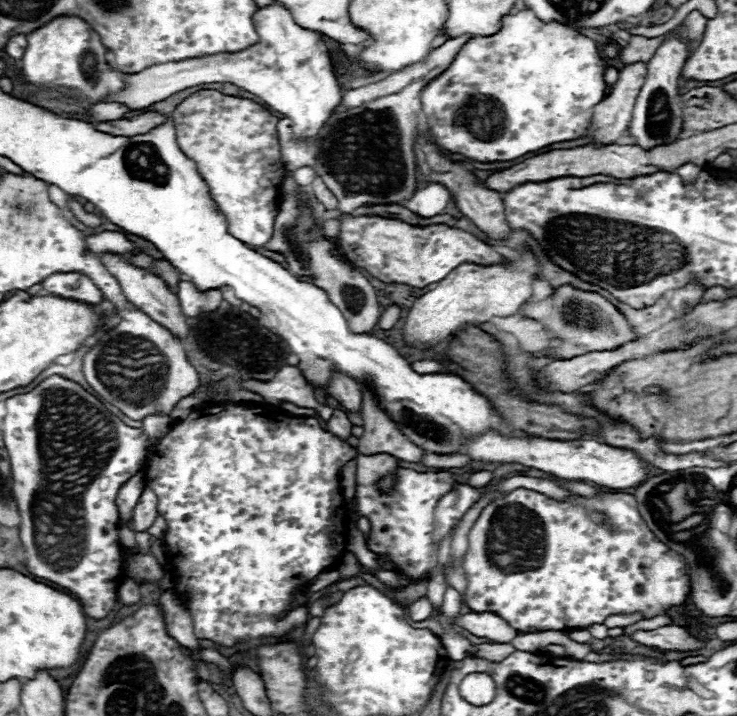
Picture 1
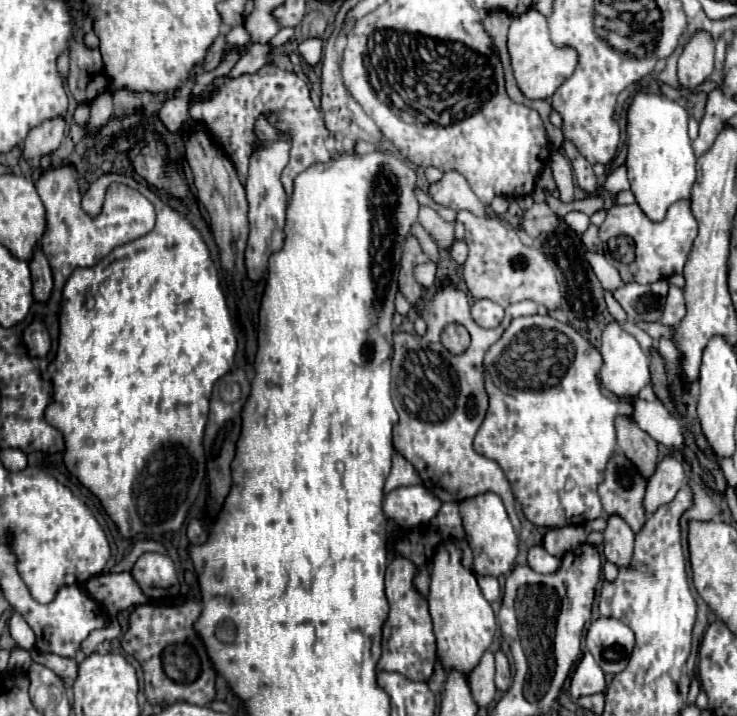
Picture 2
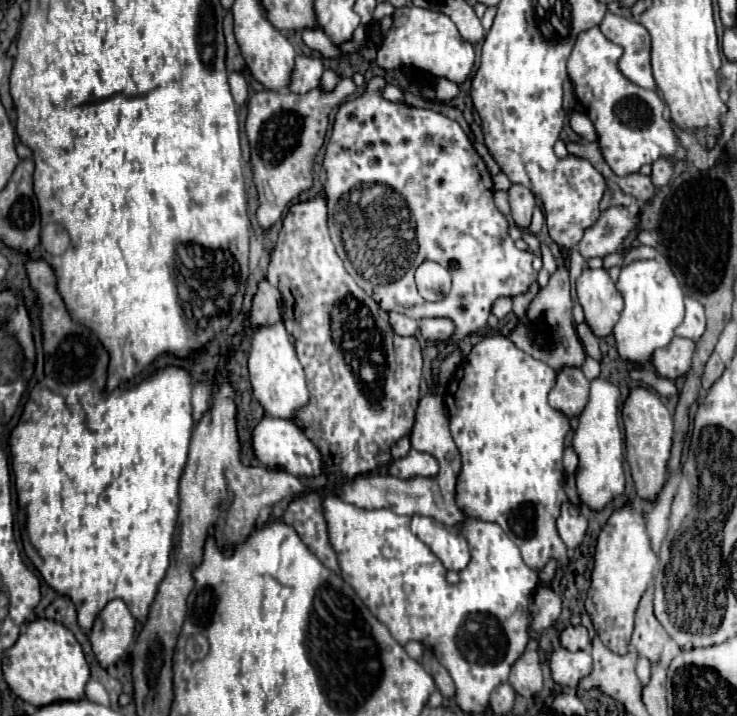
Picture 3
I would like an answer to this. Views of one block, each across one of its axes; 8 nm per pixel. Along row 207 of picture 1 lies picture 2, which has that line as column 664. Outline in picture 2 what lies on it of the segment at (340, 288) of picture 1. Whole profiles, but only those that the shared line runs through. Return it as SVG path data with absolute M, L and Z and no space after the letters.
M658 280L652 284L630 282L618 290L612 290L612 294L632 320L656 322L656 320L660 320L662 310L664 310L668 282L666 280Z

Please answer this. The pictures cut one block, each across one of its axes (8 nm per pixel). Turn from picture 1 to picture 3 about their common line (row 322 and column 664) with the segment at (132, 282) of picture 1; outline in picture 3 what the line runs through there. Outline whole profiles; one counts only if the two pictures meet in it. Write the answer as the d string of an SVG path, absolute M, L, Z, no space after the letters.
M660 158L658 162L654 162L654 164L652 164L652 174L650 174L652 184L654 184L656 188L666 186L668 180L670 180L670 176L672 176L672 170L674 170L674 162L670 162L670 160L666 160L666 158Z

